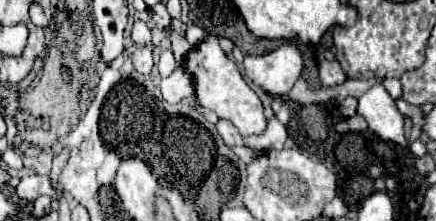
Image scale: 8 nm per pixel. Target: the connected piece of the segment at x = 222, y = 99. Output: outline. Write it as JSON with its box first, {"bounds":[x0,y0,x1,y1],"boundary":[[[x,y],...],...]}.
{"bounds":[184,34,266,136],"boundary":[[[208,34],[200,44],[196,44],[184,58],[184,68],[194,80],[196,100],[206,110],[212,110],[218,114],[218,118],[232,122],[242,136],[262,134],[266,130],[266,118],[262,112],[262,102],[256,96],[256,92],[246,84],[242,78],[236,62],[228,58],[214,34]]]}

